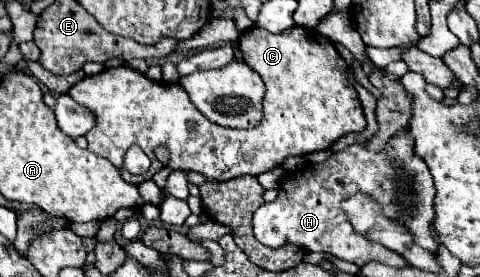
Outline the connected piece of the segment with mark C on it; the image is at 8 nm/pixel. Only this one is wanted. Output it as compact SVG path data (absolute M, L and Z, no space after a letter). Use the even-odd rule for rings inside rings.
M292 26L282 34L272 34L262 28L250 28L242 32L238 46L244 54L246 64L252 70L256 70L266 84L264 118L260 126L252 130L234 130L234 128L222 128L218 124L212 124L204 114L200 114L192 106L186 90L178 82L154 82L128 66L118 66L118 68L106 68L100 74L82 78L68 92L76 102L80 102L82 106L90 108L96 114L96 128L90 134L86 134L88 150L110 160L122 172L122 178L136 186L144 180L150 180L158 170L162 170L162 164L154 156L154 148L160 144L166 144L170 150L170 162L168 162L170 170L186 170L186 172L192 170L192 172L204 174L210 180L230 180L230 178L244 176L244 174L258 176L262 172L268 172L280 166L282 160L288 156L304 156L304 154L312 154L318 150L326 150L338 138L352 134L352 132L360 134L366 128L366 118L364 118L364 110L362 110L358 92L346 80L348 66L338 54L338 50L334 48L334 42L322 36L318 30ZM132 144L140 146L142 152L152 160L152 166L146 174L134 176L122 170L124 154Z

